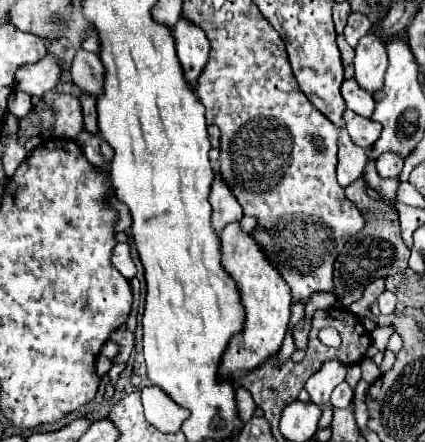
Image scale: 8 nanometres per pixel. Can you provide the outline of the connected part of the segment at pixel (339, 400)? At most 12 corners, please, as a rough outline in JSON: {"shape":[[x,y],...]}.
{"shape":[[348,382],[332,392],[334,408],[348,408],[352,402],[352,388]]}

